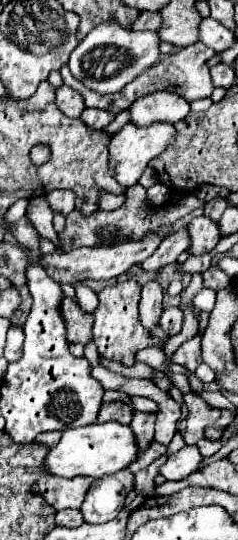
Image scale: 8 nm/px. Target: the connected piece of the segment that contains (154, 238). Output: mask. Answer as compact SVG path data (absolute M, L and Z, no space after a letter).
M149 233L145 235L145 239L133 241L133 243L119 243L119 245L111 245L111 247L81 247L79 251L69 251L69 253L59 253L55 251L53 255L43 255L41 265L45 267L47 275L61 283L77 283L77 281L107 281L113 279L121 273L125 273L129 267L143 263L147 257L151 257L155 253L155 249L161 245L163 237L159 233Z

